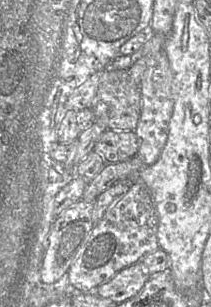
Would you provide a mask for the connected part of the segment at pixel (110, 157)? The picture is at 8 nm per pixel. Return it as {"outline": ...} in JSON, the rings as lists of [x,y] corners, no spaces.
{"outline":[[[106,129],[98,139],[96,150],[106,163],[117,163],[137,156],[139,140],[134,131]]]}

